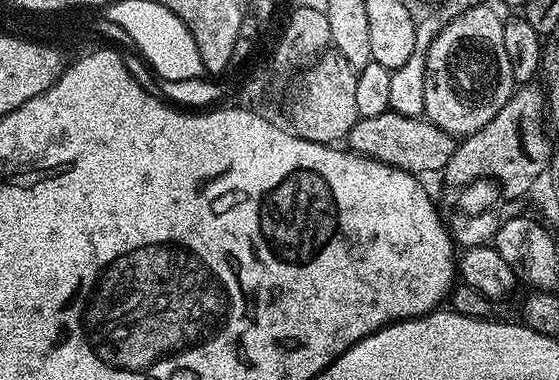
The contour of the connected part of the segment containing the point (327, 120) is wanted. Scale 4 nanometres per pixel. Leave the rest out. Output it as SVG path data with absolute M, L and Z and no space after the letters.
M337 52L323 53L312 65L303 71L306 92L300 98L295 111L296 126L300 127L301 138L323 146L345 141L360 117L358 104L354 100L354 84L357 71Z

